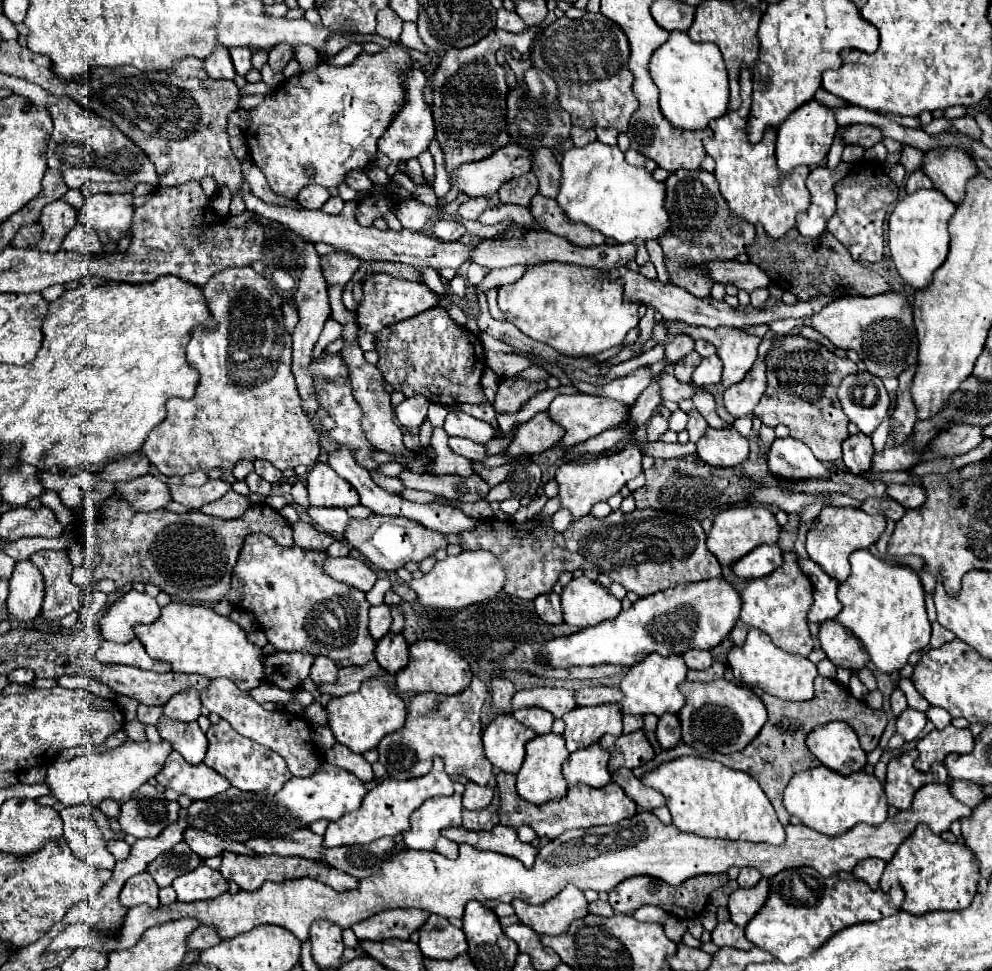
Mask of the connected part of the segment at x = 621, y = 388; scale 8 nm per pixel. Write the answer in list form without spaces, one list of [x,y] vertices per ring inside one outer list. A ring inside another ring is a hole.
[[[639,368],[639,370],[631,372],[629,376],[615,378],[613,382],[609,382],[605,386],[593,386],[587,382],[575,382],[575,386],[585,394],[605,396],[605,398],[611,398],[611,400],[631,406],[631,404],[635,404],[637,396],[649,386],[649,372],[645,368]]]

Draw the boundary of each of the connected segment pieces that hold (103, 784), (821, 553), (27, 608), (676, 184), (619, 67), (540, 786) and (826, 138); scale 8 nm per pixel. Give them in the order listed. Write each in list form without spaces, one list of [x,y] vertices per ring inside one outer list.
[[[131,742],[107,750],[103,754],[87,752],[83,756],[75,756],[65,762],[55,762],[47,768],[45,784],[51,790],[51,796],[57,798],[63,806],[75,806],[75,804],[89,804],[99,806],[103,800],[115,800],[117,804],[123,804],[129,800],[129,796],[145,784],[149,778],[157,776],[173,748],[169,744],[159,742]]]
[[[823,508],[817,520],[807,532],[807,552],[813,562],[817,562],[831,578],[843,582],[849,576],[849,554],[861,548],[873,546],[885,530],[883,516],[869,516],[863,510],[855,508]]]
[[[29,560],[17,562],[9,590],[7,616],[17,622],[31,622],[41,612],[43,602],[43,576],[37,566],[29,564]]]
[[[677,170],[669,174],[665,186],[669,186],[665,196],[669,232],[663,236],[661,244],[665,242],[663,252],[669,282],[685,288],[697,298],[707,298],[715,284],[715,280],[709,276],[709,264],[745,254],[747,248],[755,244],[755,228],[751,224],[741,224],[741,220],[731,220],[729,208],[719,194],[715,176],[705,170]]]
[[[601,12],[585,14],[585,18],[571,20],[557,18],[543,30],[543,36],[533,44],[533,68],[547,72],[559,90],[559,106],[571,114],[575,126],[597,128],[613,126],[619,132],[627,130],[629,118],[637,112],[639,102],[631,92],[633,74],[627,68],[629,40],[625,32]]]
[[[545,734],[545,736],[535,736],[529,744],[527,744],[527,754],[525,754],[525,762],[517,774],[517,794],[535,804],[541,806],[545,802],[551,800],[561,800],[563,796],[567,796],[567,784],[561,776],[561,764],[569,758],[569,752],[565,748],[565,740],[563,736],[557,734]]]
[[[811,100],[809,104],[805,104],[805,108],[799,108],[797,112],[793,112],[793,116],[789,116],[789,120],[785,124],[781,124],[781,128],[777,130],[777,166],[783,174],[791,174],[797,166],[821,166],[821,162],[825,160],[835,132],[837,132],[837,122],[835,116],[829,108],[817,104],[815,100]]]

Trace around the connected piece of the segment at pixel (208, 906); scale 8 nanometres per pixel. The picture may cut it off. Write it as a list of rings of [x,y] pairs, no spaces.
[[[947,782],[927,784],[919,788],[915,792],[911,808],[897,812],[893,818],[887,818],[881,826],[857,824],[849,832],[829,838],[803,824],[789,824],[787,840],[781,846],[765,842],[705,838],[693,832],[681,832],[673,824],[665,826],[653,812],[637,812],[633,818],[621,820],[611,826],[563,832],[559,838],[539,846],[533,868],[525,868],[517,858],[501,856],[497,852],[481,852],[467,844],[461,844],[457,860],[449,860],[439,852],[401,850],[389,862],[383,862],[379,872],[359,880],[357,890],[337,892],[313,878],[297,878],[293,882],[287,880],[281,884],[265,882],[255,892],[225,892],[223,896],[217,896],[213,900],[199,900],[193,904],[173,902],[169,906],[159,906],[155,910],[149,910],[145,906],[133,906],[125,914],[117,936],[101,936],[85,924],[73,924],[63,930],[69,934],[61,934],[55,940],[55,950],[65,948],[61,946],[65,938],[71,940],[71,950],[83,946],[95,948],[97,952],[105,954],[115,950],[127,950],[137,944],[137,940],[147,928],[179,918],[195,918],[199,924],[213,926],[217,930],[217,936],[223,940],[249,932],[261,924],[275,924],[287,928],[301,942],[305,942],[309,938],[309,926],[315,920],[327,920],[337,924],[339,928],[351,928],[353,924],[363,922],[369,916],[389,908],[419,908],[445,918],[463,918],[463,910],[469,900],[477,900],[487,908],[495,908],[499,902],[511,902],[513,898],[521,898],[529,904],[543,904],[549,898],[557,896],[567,884],[573,884],[579,890],[591,888],[595,892],[609,892],[625,878],[637,874],[649,874],[675,886],[697,874],[727,872],[729,866],[753,866],[763,876],[775,876],[777,872],[787,868],[813,866],[821,876],[833,876],[841,870],[851,872],[855,864],[865,858],[879,858],[889,862],[897,848],[913,834],[917,824],[927,824],[933,834],[941,834],[949,830],[951,822],[969,816],[971,808],[951,794]]]

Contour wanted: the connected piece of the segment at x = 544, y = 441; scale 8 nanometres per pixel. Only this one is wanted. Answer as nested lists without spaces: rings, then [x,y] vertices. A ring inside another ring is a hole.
[[[539,412],[535,418],[517,424],[515,436],[511,438],[509,446],[501,454],[507,458],[525,456],[525,454],[529,456],[541,454],[547,448],[555,446],[563,438],[563,432],[565,430],[559,424],[549,420],[547,412]]]

